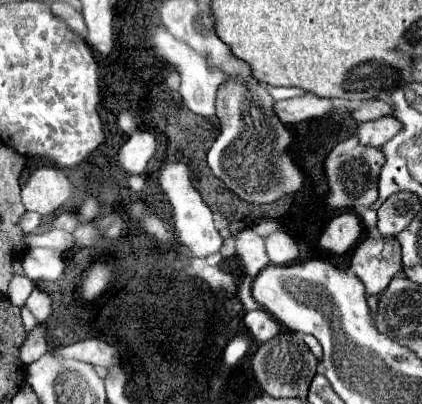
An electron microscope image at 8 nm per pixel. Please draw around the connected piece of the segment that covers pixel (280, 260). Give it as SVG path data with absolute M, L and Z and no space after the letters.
M274 231L266 235L264 243L266 243L266 253L272 265L288 265L300 255L296 241L284 231Z

